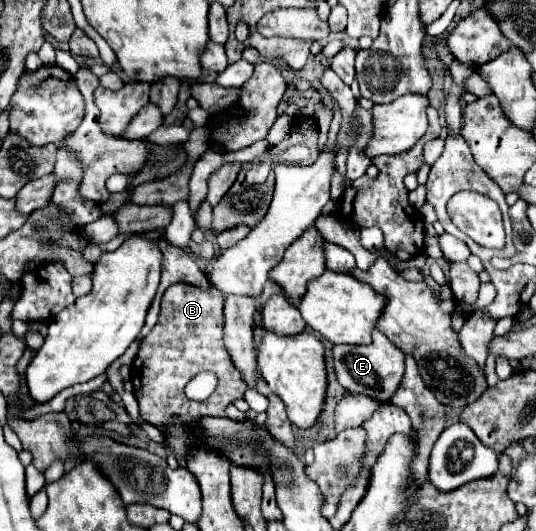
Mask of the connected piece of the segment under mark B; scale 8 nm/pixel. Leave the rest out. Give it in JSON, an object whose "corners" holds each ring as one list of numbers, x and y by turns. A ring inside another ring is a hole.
{"corners":[[171,284,165,290,159,322,139,342,139,352,131,364,131,382,141,418,157,428,169,424,175,414,187,422,201,416,225,416,225,406,243,398,247,386,237,370,233,370,233,362,229,362,223,346,223,296,219,290,197,290,193,284],[203,370,215,372,219,384,205,402,193,402,185,396,183,388]]}

